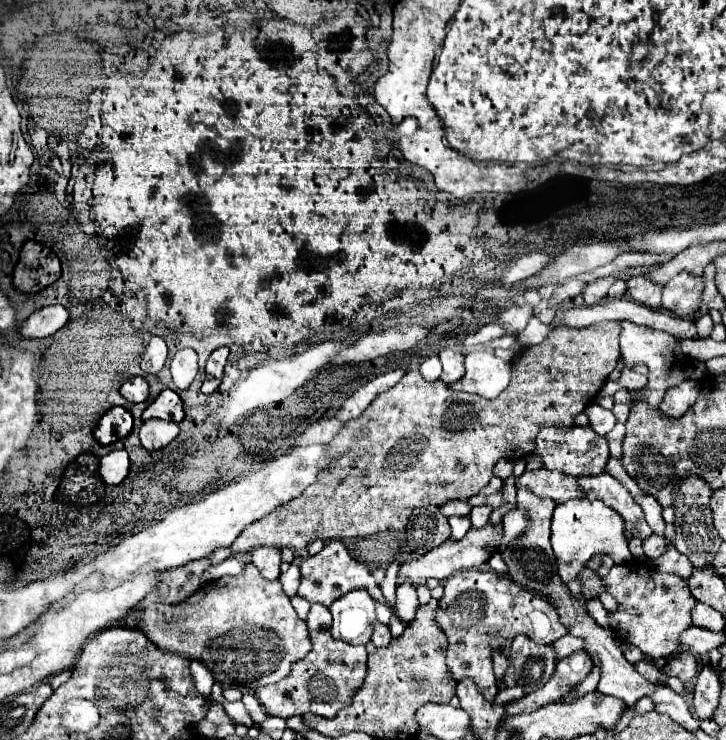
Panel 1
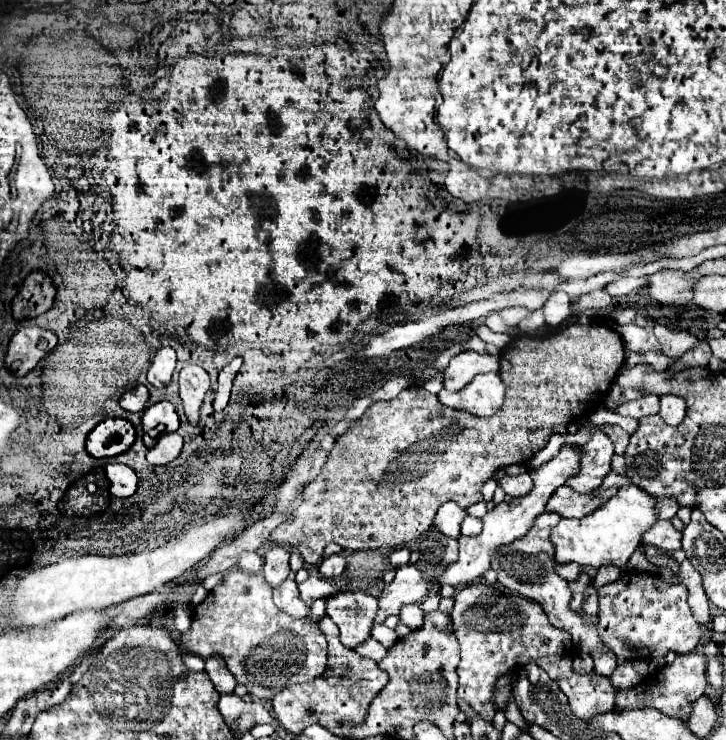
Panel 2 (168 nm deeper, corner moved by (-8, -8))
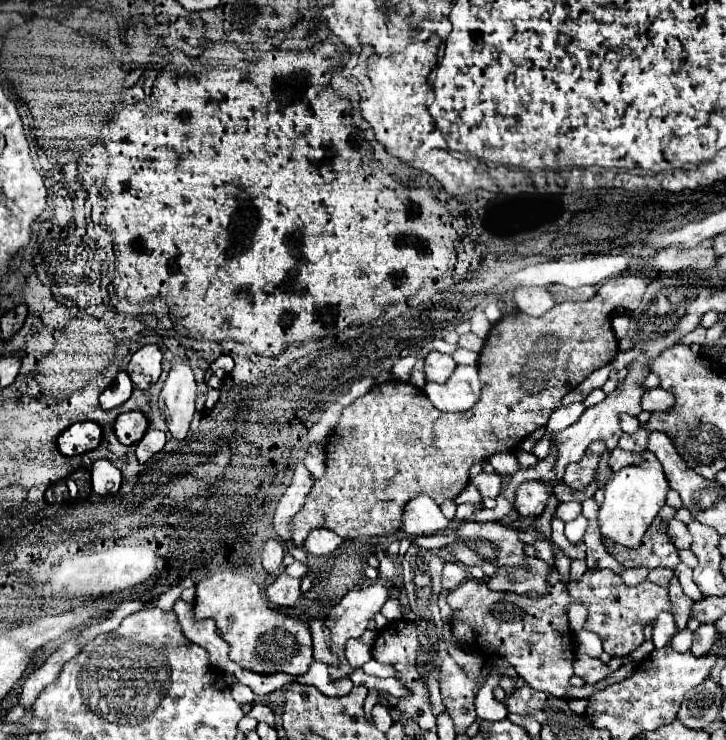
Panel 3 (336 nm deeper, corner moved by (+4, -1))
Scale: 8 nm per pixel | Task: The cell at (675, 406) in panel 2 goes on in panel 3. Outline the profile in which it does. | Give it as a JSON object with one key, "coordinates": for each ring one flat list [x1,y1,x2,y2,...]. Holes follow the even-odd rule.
{"coordinates":[[662,388,646,390,642,396,642,410,646,412,668,412,674,406,674,396]]}

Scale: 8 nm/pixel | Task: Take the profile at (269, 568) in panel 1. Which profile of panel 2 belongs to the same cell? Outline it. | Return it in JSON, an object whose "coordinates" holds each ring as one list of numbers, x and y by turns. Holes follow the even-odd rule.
{"coordinates":[[272,547,264,555,264,577,272,587,280,585,290,575,288,557,290,557,290,553,286,547]]}

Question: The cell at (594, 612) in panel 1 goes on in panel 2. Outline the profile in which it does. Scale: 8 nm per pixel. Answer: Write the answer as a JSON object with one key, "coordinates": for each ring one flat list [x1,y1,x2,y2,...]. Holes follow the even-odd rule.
{"coordinates":[[592,585,588,587,588,593,584,593,582,609,584,609,588,615,596,615,596,611,598,611,598,593,596,593,596,589,594,589]]}

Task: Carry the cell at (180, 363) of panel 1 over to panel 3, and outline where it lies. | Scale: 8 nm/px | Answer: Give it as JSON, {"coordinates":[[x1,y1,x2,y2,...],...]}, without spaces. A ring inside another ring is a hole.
{"coordinates":[[186,364,172,366,158,402,160,410,164,410,168,430,178,440,182,440,188,432,190,420,194,416,194,398,196,398,196,378,192,368]]}

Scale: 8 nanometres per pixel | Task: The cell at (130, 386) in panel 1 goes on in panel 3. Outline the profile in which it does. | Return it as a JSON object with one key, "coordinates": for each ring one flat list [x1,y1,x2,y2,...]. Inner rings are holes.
{"coordinates":[[120,372,116,376,116,380,102,392,100,396,100,406,104,410,112,410,116,406,122,406,132,394,132,380,128,376,128,372]]}

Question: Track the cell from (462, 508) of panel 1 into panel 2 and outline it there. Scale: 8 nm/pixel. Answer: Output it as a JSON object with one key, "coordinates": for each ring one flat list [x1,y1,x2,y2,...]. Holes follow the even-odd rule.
{"coordinates":[[448,501,448,503,440,505,440,509,438,509,436,517,434,517,432,527,436,531,448,535,448,537,458,539,460,537,460,525,462,525,462,521,464,521,466,515,468,513,462,507,458,507,454,501]]}

